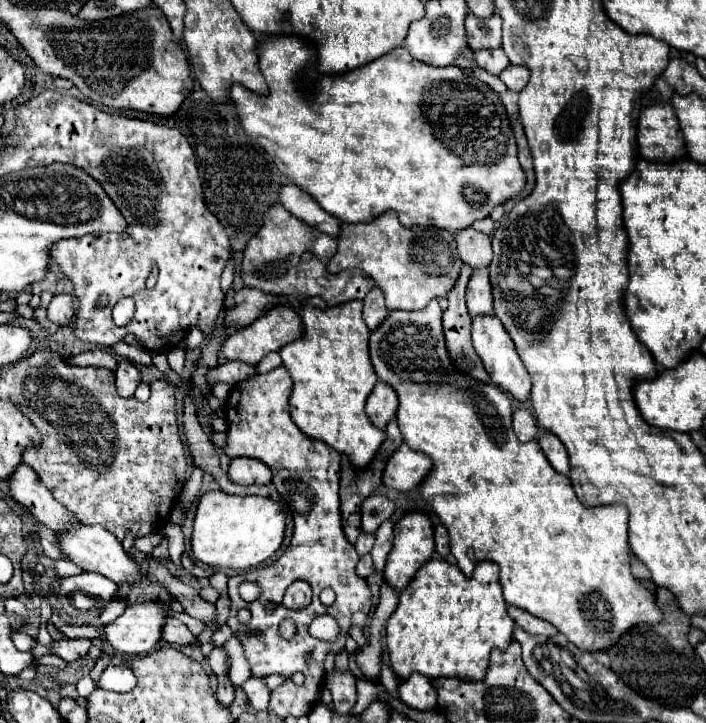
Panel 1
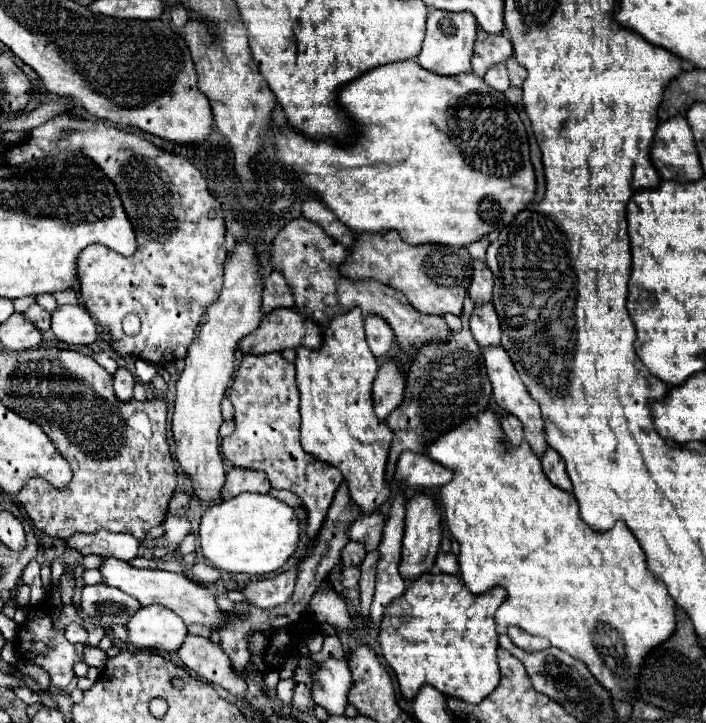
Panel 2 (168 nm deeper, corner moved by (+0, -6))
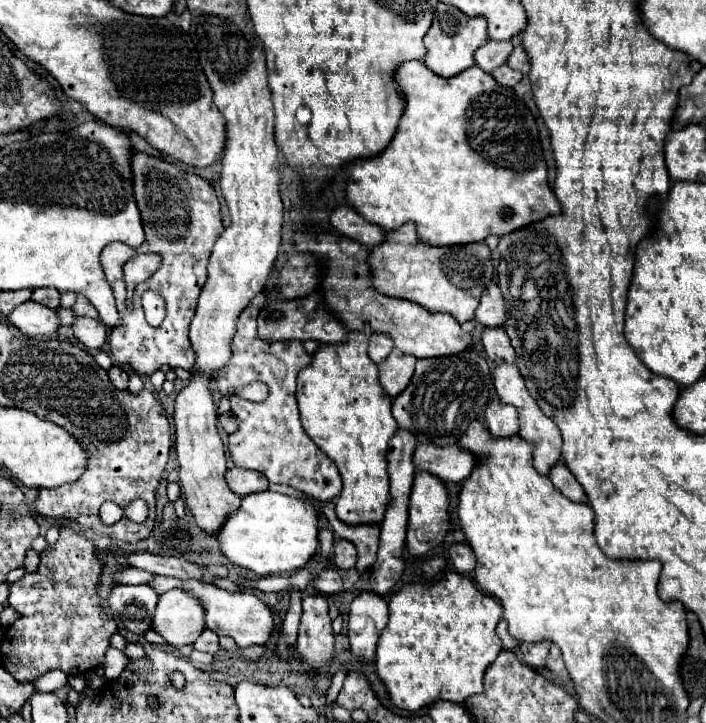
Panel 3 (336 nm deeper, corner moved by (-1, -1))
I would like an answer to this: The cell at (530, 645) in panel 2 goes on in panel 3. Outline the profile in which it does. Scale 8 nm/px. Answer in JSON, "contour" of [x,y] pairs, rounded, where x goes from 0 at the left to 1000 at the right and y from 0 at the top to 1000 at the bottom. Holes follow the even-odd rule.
{"contour":[[[766,885],[766,888],[738,888],[735,896],[741,902],[741,913],[749,921],[769,924],[772,921],[772,910],[778,905],[778,893],[780,893],[778,885]]]}

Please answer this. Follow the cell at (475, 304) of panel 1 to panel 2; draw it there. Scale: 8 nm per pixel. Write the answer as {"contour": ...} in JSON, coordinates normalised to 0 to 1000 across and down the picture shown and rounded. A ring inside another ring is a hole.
{"contour":[[[697,419],[671,427],[666,438],[666,455],[680,480],[708,477],[708,444]]]}

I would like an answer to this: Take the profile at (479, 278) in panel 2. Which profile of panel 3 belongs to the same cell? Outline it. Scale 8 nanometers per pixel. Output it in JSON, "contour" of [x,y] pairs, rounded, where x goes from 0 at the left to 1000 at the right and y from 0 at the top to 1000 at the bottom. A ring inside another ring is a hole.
{"contour":[[[695,387],[678,415],[678,423],[673,429],[673,443],[684,451],[712,451],[715,432],[712,432],[712,409],[701,387]]]}

